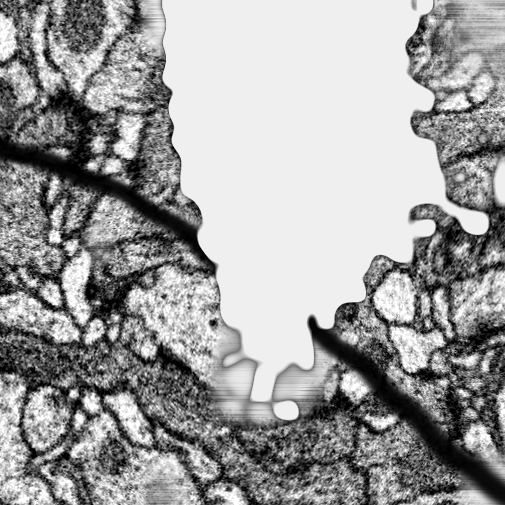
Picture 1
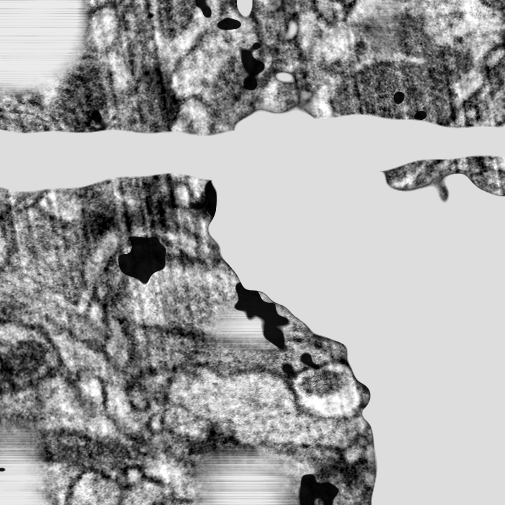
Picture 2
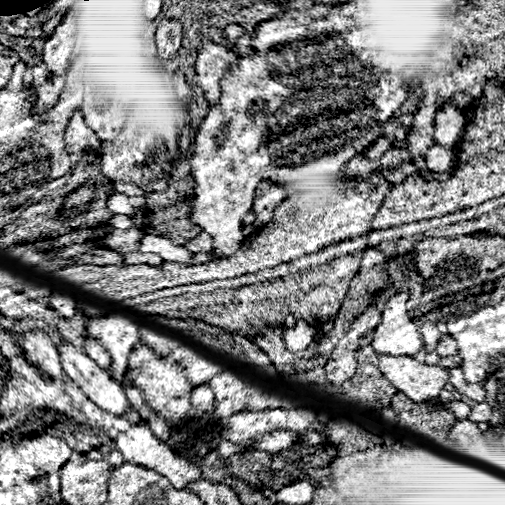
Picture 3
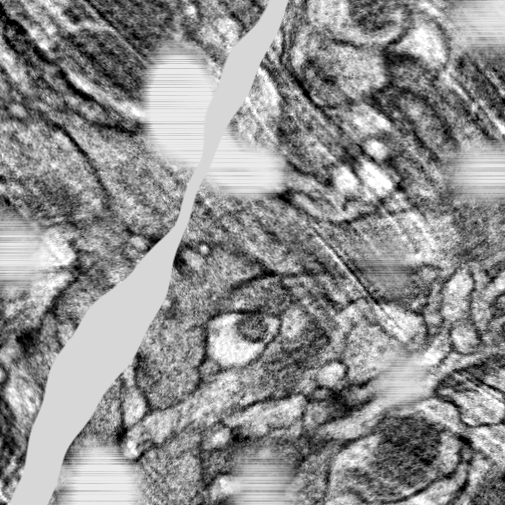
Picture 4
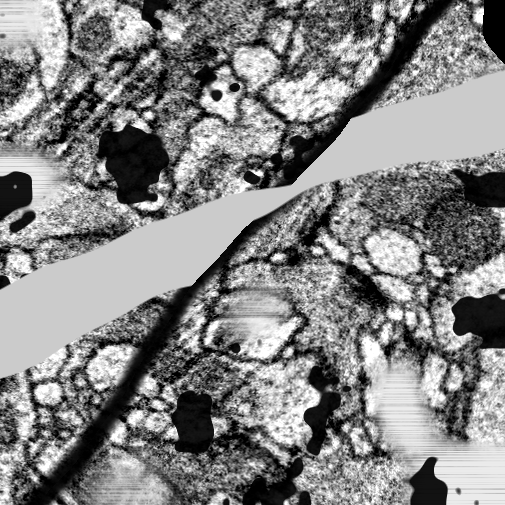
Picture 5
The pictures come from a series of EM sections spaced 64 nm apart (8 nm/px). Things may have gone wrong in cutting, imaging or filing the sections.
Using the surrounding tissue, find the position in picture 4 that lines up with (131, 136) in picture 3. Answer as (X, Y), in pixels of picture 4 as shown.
(339, 54)

